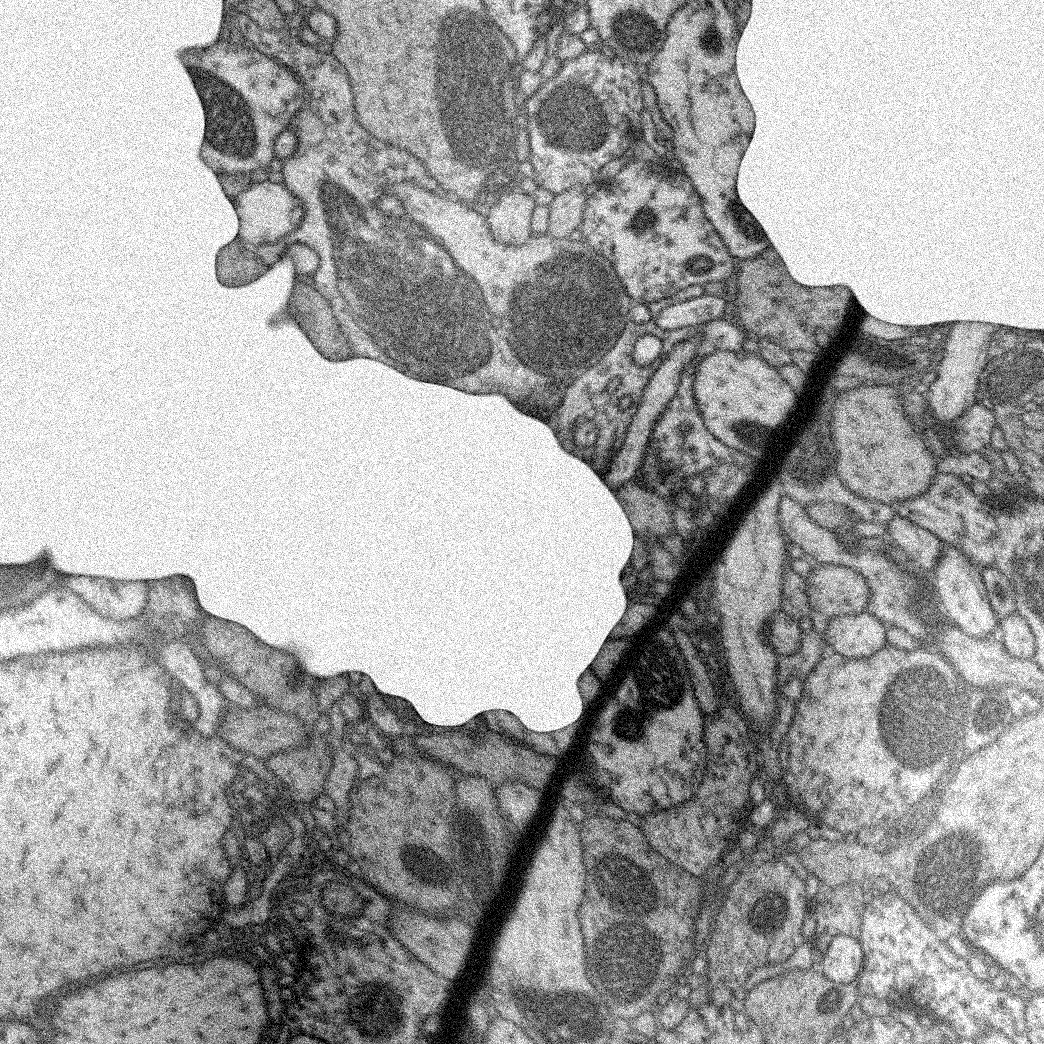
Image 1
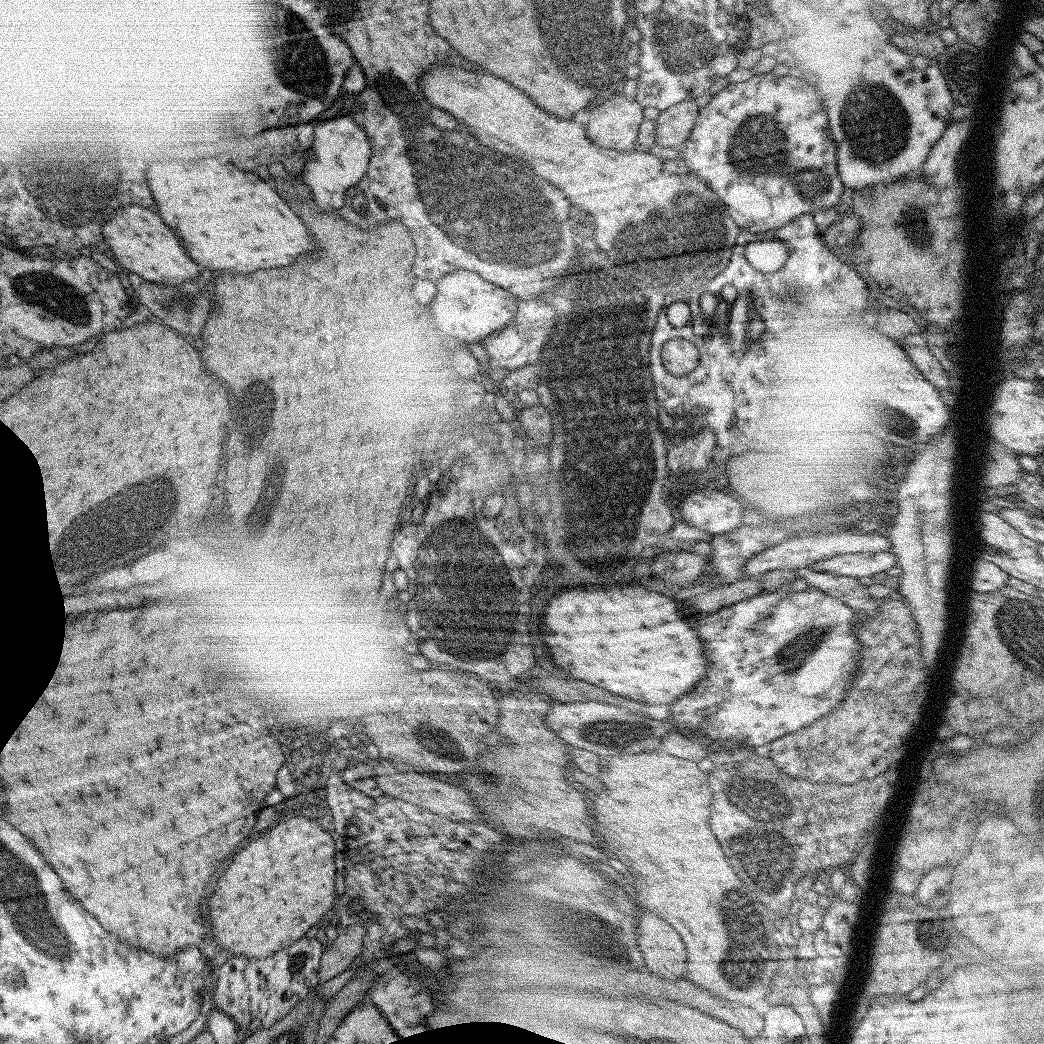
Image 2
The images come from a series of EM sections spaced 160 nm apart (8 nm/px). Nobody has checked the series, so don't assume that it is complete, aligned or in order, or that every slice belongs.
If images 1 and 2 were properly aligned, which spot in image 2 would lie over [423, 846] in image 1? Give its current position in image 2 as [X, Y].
[449, 738]

